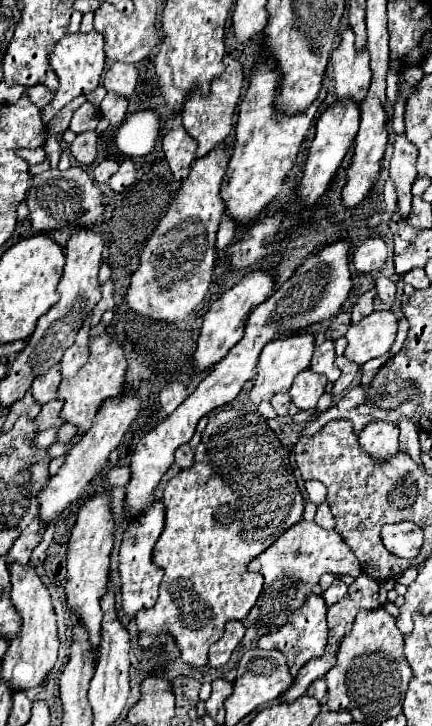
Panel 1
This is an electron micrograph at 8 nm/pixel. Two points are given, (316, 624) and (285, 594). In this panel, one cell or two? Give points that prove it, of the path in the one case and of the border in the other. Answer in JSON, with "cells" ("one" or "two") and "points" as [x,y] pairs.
{"cells":"two","points":[[267,633],[283,628],[283,625],[289,622],[291,615],[294,615],[294,612],[298,611],[305,604],[307,597],[313,592]]}

